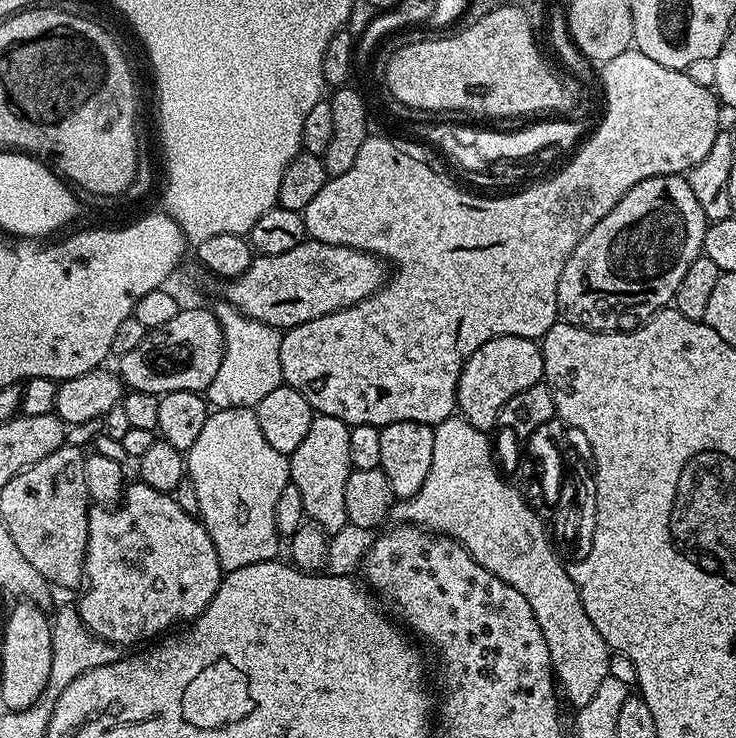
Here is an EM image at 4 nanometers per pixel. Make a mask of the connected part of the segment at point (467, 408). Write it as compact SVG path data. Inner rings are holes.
M495 336L490 342L486 342L462 366L462 374L458 378L458 390L456 391L456 406L459 415L470 422L478 430L491 433L492 427L500 424L500 411L514 394L522 394L529 386L541 383L544 378L544 359L540 344L534 340L527 340L521 336Z

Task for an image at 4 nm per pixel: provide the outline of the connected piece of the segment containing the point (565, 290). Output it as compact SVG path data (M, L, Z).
M683 175L651 176L638 182L638 186L630 189L618 206L574 246L574 254L570 254L562 278L558 278L559 315L567 323L589 328L591 332L626 332L643 324L675 301L678 282L682 282L690 262L702 254L704 232L709 223L690 182Z

